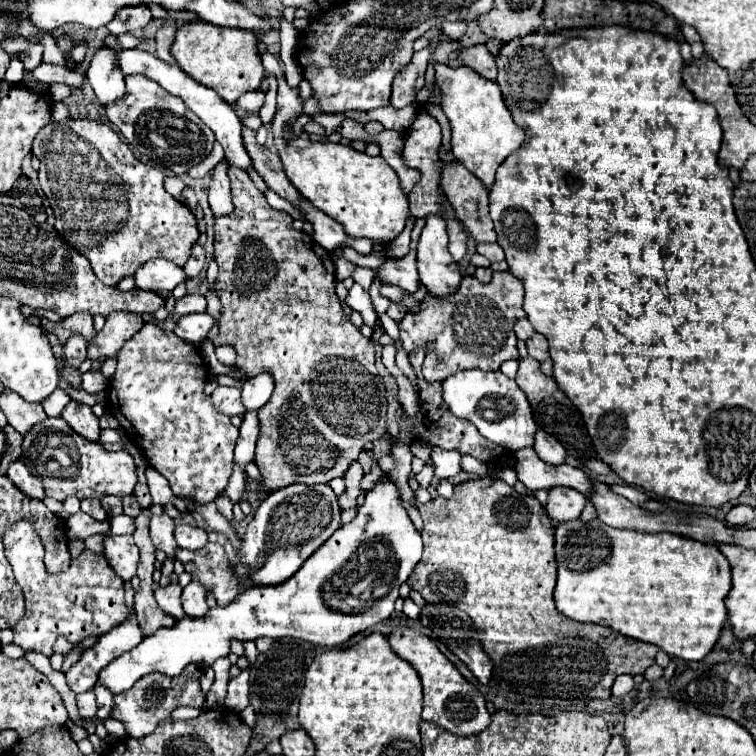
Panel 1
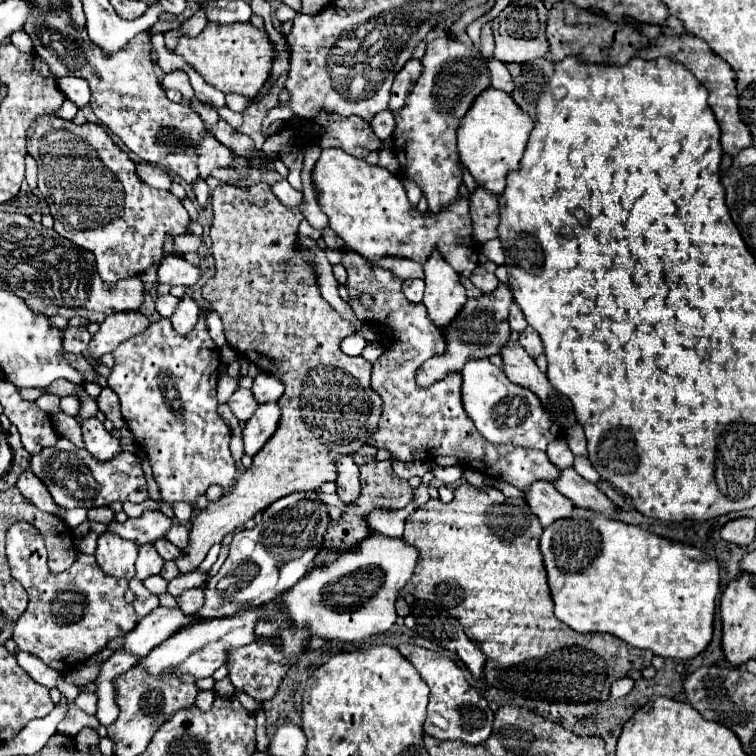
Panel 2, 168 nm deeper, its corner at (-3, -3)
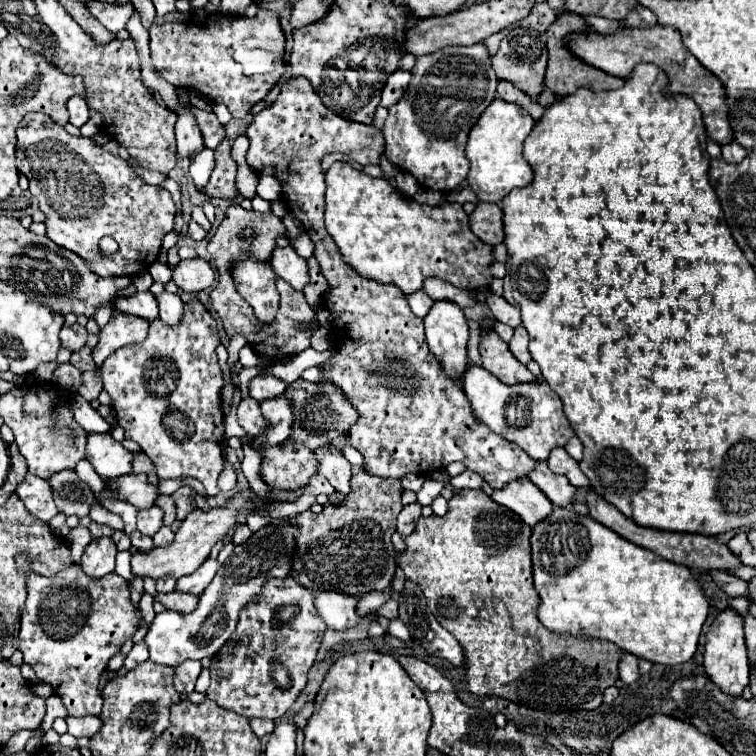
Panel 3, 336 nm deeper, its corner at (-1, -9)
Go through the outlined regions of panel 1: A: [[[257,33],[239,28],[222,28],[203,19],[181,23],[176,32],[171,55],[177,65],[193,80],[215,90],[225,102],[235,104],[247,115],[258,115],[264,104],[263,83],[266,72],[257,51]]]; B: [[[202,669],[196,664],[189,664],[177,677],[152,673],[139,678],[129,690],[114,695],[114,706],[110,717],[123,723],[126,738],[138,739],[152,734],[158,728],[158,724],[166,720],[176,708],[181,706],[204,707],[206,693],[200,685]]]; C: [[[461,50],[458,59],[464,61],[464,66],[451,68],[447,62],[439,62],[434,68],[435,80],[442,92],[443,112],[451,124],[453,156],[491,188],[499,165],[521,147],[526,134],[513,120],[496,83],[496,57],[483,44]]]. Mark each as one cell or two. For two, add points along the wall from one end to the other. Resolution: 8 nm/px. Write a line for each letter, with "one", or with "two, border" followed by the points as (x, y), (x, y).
A: two, border (262, 88), (245, 92), (234, 103)
B: one
C: two, border (464, 66), (467, 65), (480, 75), (495, 81)

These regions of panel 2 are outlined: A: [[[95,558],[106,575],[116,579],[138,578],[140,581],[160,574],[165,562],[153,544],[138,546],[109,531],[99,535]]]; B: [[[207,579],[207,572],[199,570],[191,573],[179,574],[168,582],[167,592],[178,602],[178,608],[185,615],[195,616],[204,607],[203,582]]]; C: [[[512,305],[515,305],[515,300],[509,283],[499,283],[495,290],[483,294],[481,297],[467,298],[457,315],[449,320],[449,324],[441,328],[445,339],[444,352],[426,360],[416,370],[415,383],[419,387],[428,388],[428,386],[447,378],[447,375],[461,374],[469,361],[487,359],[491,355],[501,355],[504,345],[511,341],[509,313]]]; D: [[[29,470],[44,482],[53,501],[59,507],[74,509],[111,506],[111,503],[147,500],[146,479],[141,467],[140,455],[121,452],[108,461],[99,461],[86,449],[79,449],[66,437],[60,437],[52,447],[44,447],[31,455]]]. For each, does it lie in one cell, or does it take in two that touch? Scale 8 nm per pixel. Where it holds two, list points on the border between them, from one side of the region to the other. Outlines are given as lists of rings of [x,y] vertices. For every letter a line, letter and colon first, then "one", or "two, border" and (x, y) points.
A: two, border (139, 546), (134, 564), (135, 577)
B: two, border (202, 586), (187, 588), (175, 597)
C: one
D: one

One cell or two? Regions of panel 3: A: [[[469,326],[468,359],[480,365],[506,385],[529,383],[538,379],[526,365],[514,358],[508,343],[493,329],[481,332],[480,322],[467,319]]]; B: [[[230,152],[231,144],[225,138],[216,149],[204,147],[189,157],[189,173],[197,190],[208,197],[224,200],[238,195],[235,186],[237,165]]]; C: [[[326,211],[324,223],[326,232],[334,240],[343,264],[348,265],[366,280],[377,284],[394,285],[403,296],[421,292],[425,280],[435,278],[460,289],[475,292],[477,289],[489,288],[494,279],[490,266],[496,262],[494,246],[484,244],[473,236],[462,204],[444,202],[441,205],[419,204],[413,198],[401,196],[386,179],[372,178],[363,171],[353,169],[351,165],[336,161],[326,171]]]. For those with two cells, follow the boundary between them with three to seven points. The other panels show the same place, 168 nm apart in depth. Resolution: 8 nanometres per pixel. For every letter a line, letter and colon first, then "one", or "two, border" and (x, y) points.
A: two, border (481, 332), (478, 343), (481, 365)
B: two, border (213, 149), (214, 166), (203, 186), (203, 191)
C: one

